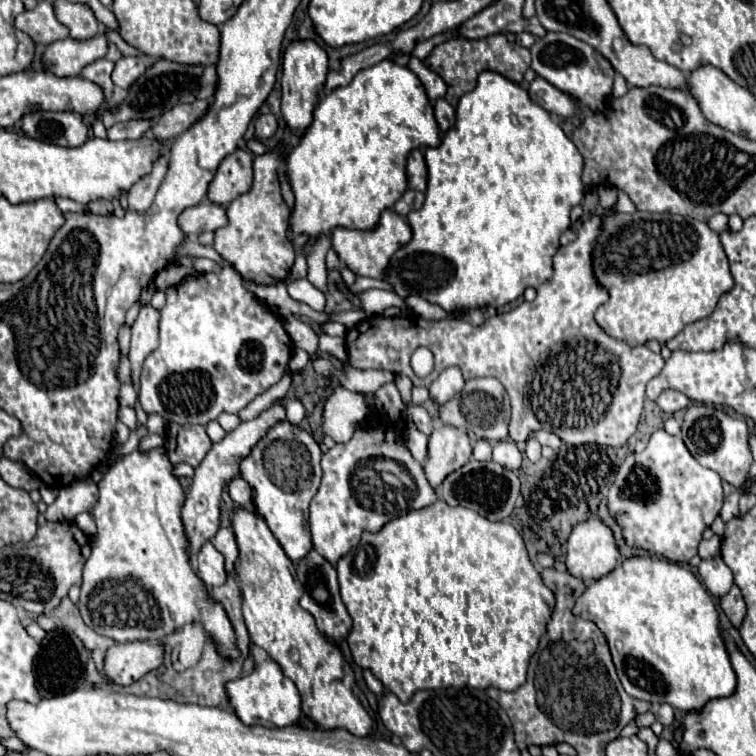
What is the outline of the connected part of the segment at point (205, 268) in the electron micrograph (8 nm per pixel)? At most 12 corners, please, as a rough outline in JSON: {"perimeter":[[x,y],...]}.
{"perimeter":[[195,258],[199,274],[219,272],[221,266],[209,258]]}

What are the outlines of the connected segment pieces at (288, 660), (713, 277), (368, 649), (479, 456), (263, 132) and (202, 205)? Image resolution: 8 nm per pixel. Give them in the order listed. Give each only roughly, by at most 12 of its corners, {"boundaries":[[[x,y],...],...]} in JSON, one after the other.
{"boundaries":[[[235,510],[251,640],[319,728],[369,736],[355,674],[299,606],[261,516]],[[615,212],[595,320],[665,344],[735,286],[719,234]],[[443,500],[337,562],[401,702],[517,690],[553,612],[521,534]],[[477,440],[473,446],[475,460],[491,460],[491,444]],[[261,114],[255,122],[255,140],[265,142],[277,130],[273,114]],[[209,200],[187,208],[179,226],[187,236],[227,224],[225,206]]]}

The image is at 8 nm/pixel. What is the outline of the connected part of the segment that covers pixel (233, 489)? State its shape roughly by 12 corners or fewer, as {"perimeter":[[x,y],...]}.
{"perimeter":[[239,476],[229,482],[229,496],[239,506],[251,504],[251,488]]}

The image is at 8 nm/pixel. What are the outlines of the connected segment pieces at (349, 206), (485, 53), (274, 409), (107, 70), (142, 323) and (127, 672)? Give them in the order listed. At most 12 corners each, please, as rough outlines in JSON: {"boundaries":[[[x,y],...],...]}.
{"boundaries":[[[383,60],[327,94],[285,160],[289,230],[373,230],[439,144]],[[503,34],[447,40],[423,60],[455,106],[483,70],[521,84],[527,48]],[[277,404],[213,444],[185,492],[181,520],[191,560],[219,530],[225,484],[285,420]],[[111,60],[85,66],[81,76],[99,84],[105,98],[111,98],[113,66]],[[147,304],[131,326],[135,386],[145,356],[157,348],[159,310]],[[163,642],[107,648],[107,684],[129,686],[163,664]]]}

